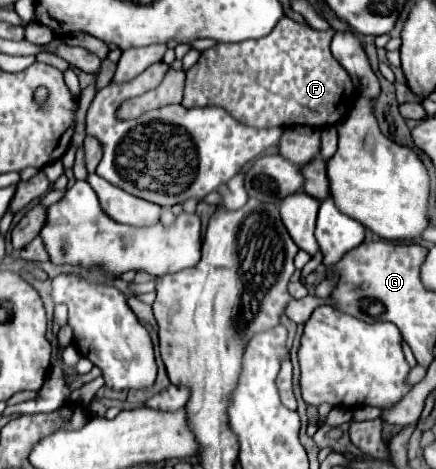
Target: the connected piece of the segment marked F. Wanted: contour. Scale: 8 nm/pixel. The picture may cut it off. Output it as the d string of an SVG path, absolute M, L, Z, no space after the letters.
M282 16L276 28L258 40L244 40L236 44L216 44L214 48L202 52L200 60L186 72L186 88L182 106L208 106L216 104L232 112L242 124L252 124L254 128L274 128L274 126L332 126L348 116L352 104L356 102L356 86L348 72L336 62L330 52L330 40L334 28L314 30L308 24L294 22L288 16Z

